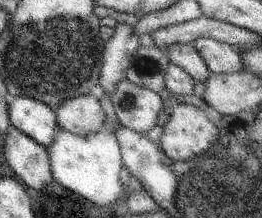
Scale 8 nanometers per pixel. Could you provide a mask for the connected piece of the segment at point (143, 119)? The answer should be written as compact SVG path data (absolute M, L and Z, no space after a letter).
M129 79L122 80L110 96L118 121L135 132L149 132L159 118L163 100L152 90L141 88Z

